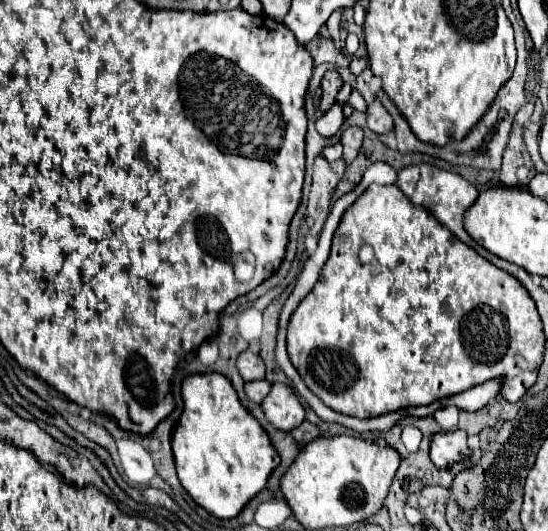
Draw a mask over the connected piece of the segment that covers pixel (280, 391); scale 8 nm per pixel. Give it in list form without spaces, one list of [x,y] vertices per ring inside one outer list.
[[[273,383],[267,399],[261,403],[269,423],[281,431],[291,431],[305,421],[305,409],[289,385]]]

